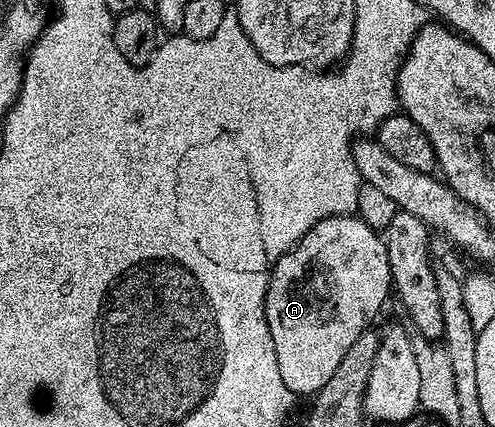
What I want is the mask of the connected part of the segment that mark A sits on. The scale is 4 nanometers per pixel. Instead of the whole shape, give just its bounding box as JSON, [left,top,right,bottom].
[264,214,392,397]

